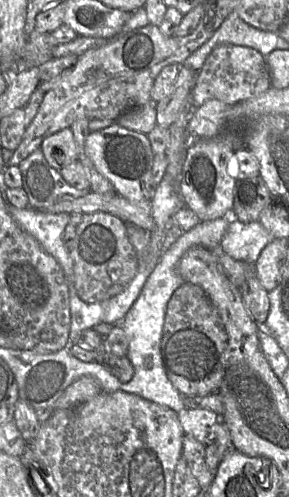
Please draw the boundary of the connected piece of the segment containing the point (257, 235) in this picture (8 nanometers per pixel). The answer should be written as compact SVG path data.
M231 219L221 247L233 259L255 264L264 247L273 239L259 221L244 223Z

